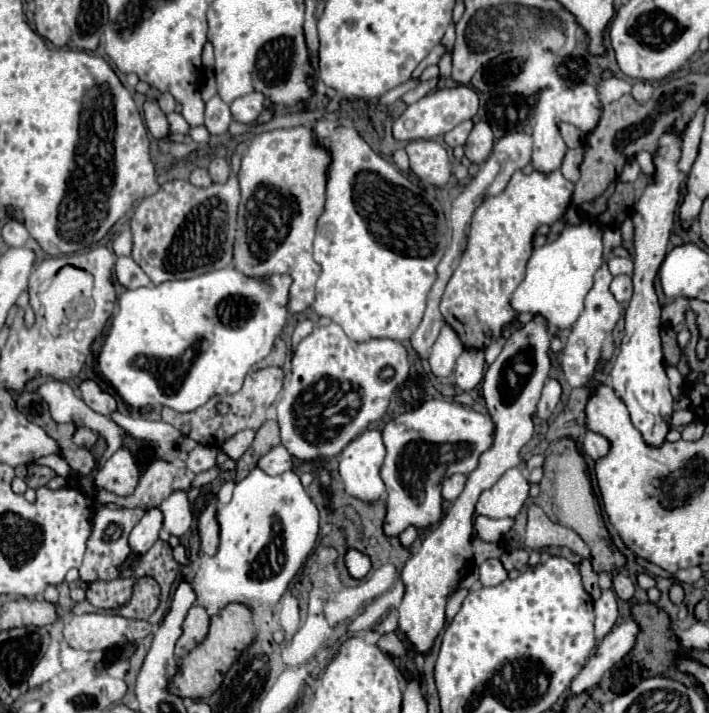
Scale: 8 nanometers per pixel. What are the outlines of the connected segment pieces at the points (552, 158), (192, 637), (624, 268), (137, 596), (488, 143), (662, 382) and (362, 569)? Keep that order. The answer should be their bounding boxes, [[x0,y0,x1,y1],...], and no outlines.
[[532,114,566,174],[176,606,210,658],[608,256,632,276],[122,576,160,620],[464,122,492,164],[610,134,682,448],[346,550,370,578]]

